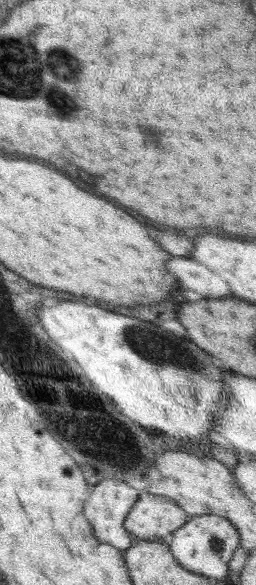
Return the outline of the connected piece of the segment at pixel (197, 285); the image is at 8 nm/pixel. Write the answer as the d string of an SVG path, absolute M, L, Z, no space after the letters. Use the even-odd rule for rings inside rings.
M169 257L165 269L174 277L182 289L190 289L208 299L227 299L233 292L224 279L194 259Z

